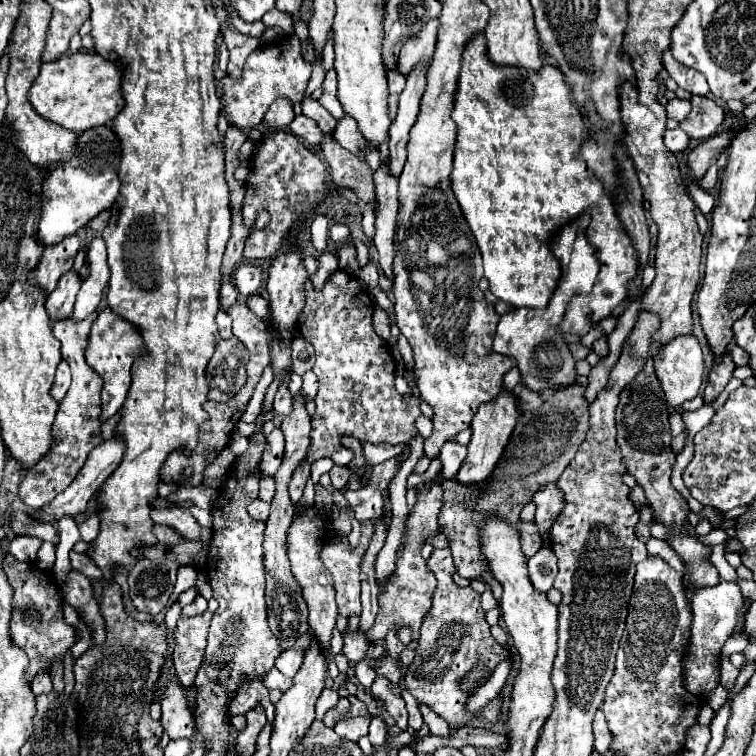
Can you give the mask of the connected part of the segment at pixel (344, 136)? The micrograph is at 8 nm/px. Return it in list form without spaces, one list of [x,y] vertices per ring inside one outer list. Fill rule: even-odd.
[[[344,113],[344,117],[338,121],[338,125],[334,129],[334,137],[338,139],[338,143],[342,147],[346,147],[348,151],[354,151],[356,155],[360,155],[360,159],[364,159],[364,153],[368,149],[368,141],[360,133],[356,119],[352,119],[348,113]]]

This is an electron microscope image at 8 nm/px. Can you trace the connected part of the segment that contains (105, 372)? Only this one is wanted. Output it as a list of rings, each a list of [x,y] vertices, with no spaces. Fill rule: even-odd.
[[[108,307],[102,309],[92,323],[92,331],[88,335],[88,345],[86,345],[86,363],[104,379],[102,387],[102,415],[100,421],[106,421],[118,413],[122,403],[126,401],[128,389],[130,389],[130,367],[138,355],[144,353],[142,347],[142,337],[138,335],[136,327],[126,323],[122,317],[114,315]]]

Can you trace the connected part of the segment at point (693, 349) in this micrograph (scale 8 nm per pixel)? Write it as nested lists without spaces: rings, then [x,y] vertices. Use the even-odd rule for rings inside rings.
[[[682,335],[678,339],[672,339],[670,343],[666,343],[662,347],[662,351],[658,351],[658,355],[654,357],[654,369],[656,375],[662,383],[664,395],[666,395],[666,403],[670,407],[680,407],[684,401],[690,401],[698,395],[700,385],[702,385],[702,349],[700,343],[694,335]]]

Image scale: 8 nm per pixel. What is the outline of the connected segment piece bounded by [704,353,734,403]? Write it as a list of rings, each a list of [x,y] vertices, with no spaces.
[[[726,353],[726,355],[716,359],[716,363],[714,363],[712,371],[710,371],[710,377],[708,377],[708,385],[704,389],[706,403],[716,399],[724,391],[726,383],[732,379],[732,371],[734,371],[734,363],[732,363],[730,353]]]

